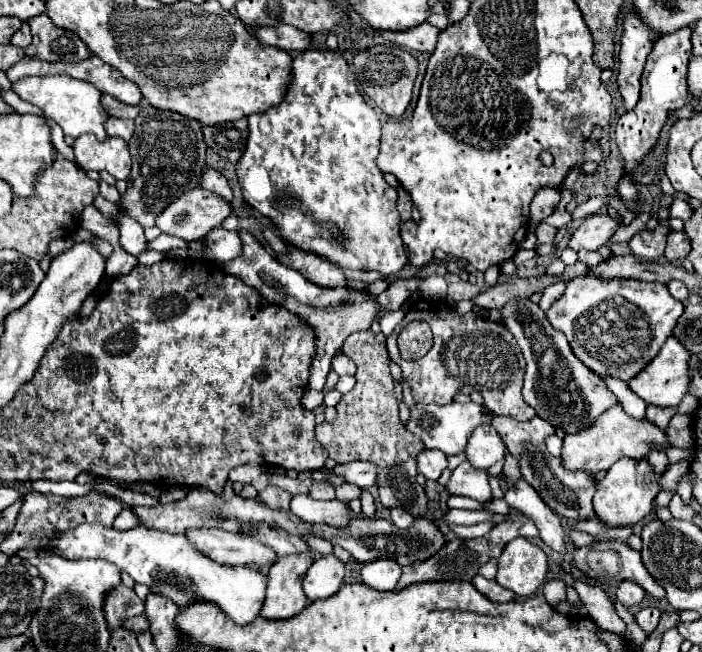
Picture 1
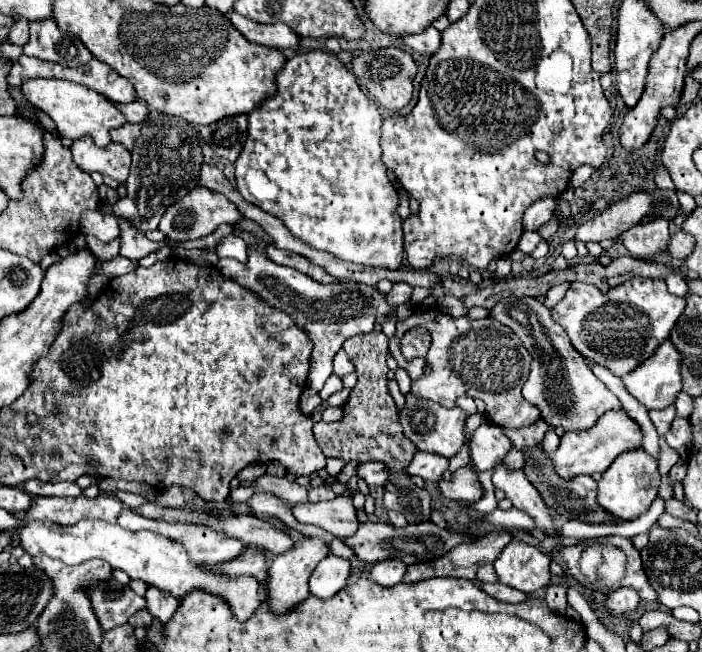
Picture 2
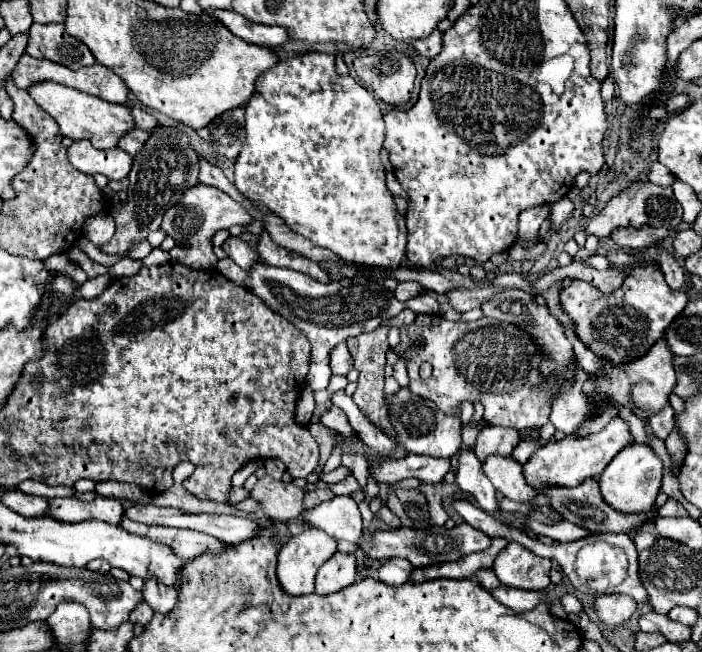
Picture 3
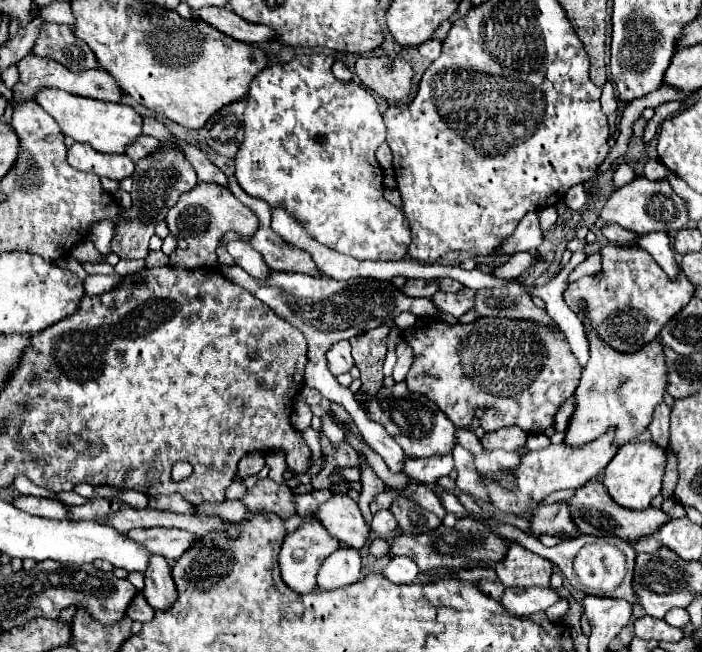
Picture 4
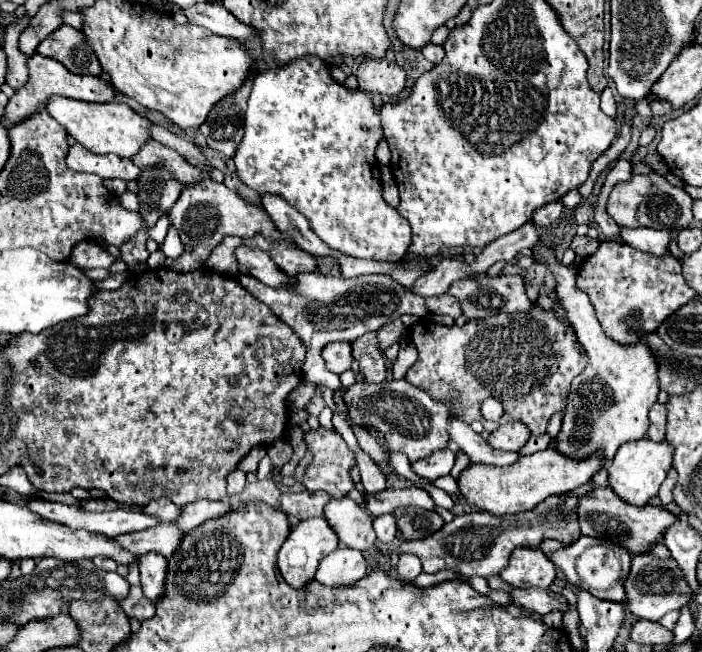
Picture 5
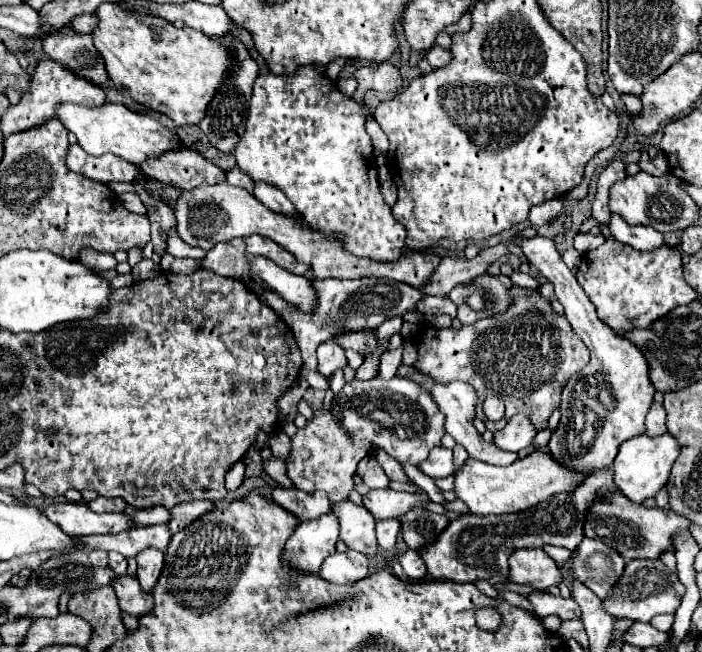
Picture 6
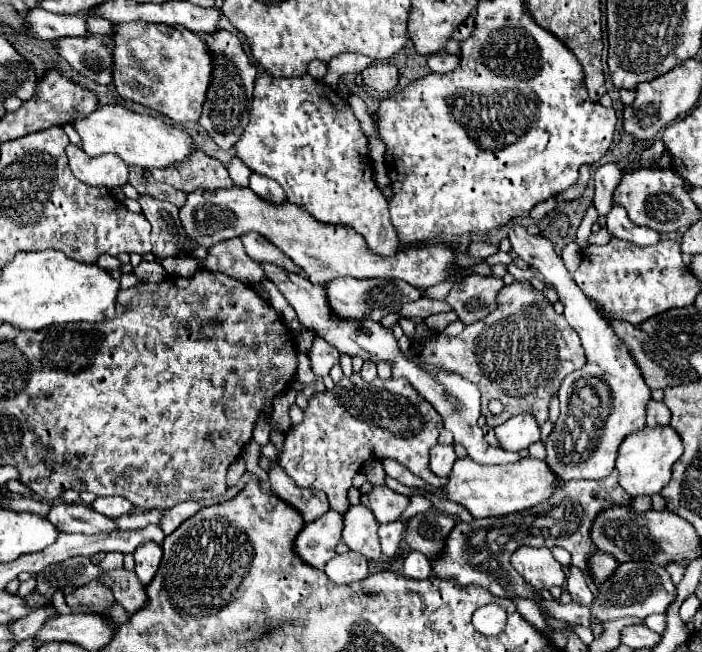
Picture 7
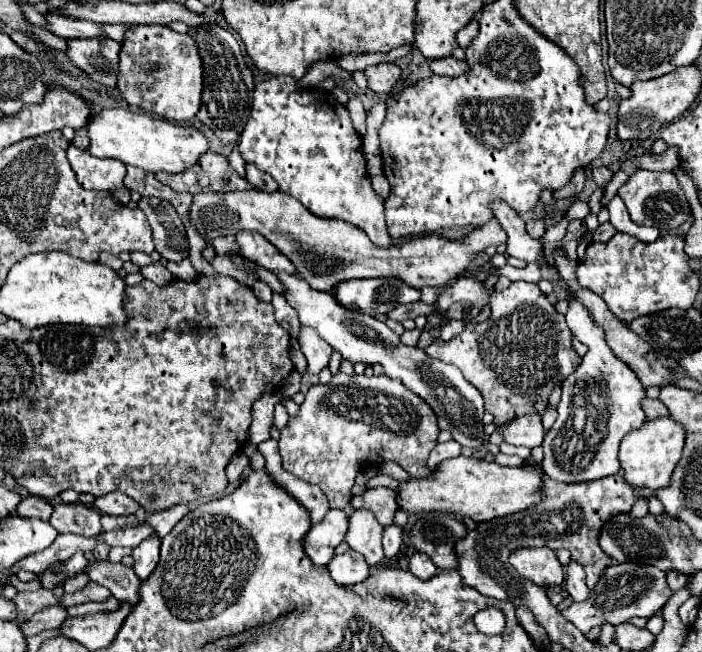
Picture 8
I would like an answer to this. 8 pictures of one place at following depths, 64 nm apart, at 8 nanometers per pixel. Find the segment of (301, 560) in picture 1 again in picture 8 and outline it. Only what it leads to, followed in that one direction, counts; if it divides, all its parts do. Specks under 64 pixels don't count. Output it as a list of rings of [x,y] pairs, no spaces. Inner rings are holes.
[[[330,510],[320,524],[310,528],[304,548],[314,564],[324,566],[330,562],[334,548],[344,542],[344,536],[348,532],[348,520],[350,518],[344,510]]]

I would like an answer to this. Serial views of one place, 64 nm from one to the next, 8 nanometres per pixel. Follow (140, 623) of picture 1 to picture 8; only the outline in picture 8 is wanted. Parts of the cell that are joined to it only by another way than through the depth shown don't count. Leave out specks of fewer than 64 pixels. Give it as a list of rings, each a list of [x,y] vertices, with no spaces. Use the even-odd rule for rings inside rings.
[[[92,560],[92,562],[88,562],[86,574],[92,582],[104,584],[112,592],[112,596],[118,598],[120,602],[136,604],[140,578],[134,574],[132,568],[126,568],[122,564],[110,562],[110,560],[106,560],[106,562]]]

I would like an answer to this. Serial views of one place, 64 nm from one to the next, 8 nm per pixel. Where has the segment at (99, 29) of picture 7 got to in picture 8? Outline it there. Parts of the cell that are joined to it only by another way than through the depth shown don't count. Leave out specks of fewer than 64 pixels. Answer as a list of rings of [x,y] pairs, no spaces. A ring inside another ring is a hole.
[[[104,24],[104,32],[106,32],[108,38],[112,38],[112,40],[116,40],[116,42],[124,42],[126,30],[128,30],[130,26],[132,26],[132,24],[118,24],[118,26],[108,26],[108,24]]]

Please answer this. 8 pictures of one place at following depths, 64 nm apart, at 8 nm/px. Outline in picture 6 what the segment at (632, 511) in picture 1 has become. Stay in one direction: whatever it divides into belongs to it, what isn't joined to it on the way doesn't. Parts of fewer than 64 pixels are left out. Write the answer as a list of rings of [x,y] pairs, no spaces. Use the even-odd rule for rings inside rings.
[[[668,432],[662,436],[656,436],[656,438],[646,436],[646,434],[630,438],[630,440],[622,442],[618,456],[612,464],[614,482],[622,490],[622,494],[628,496],[632,502],[642,502],[644,498],[656,496],[656,492],[666,486],[668,476],[670,476],[670,468],[676,462],[678,454],[680,454],[680,444]]]

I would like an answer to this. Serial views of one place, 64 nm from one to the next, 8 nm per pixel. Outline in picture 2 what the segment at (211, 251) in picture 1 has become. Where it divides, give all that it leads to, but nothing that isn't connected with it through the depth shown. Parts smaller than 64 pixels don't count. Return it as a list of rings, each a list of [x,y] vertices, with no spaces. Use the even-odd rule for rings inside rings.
[[[230,234],[226,236],[220,244],[218,244],[218,256],[220,258],[236,258],[238,262],[246,262],[248,260],[248,244],[236,236],[236,234]]]

